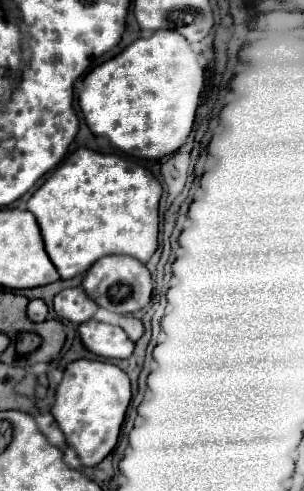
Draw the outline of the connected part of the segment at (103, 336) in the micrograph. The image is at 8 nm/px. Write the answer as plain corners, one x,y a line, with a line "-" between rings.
93,319
79,325
79,335
89,351
109,359
127,359
135,347
135,343
117,325

